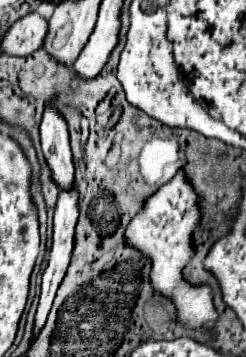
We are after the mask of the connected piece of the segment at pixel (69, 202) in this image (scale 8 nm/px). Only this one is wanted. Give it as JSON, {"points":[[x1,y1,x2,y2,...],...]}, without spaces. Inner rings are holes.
{"points":[[72,186,72,192,60,192,56,210,54,210,54,242,50,248,48,266,42,274,42,292,40,292,40,304,38,304,38,312,36,312,34,332,38,332,44,326,52,300,56,296,56,290,68,270,70,254,74,248,74,228,76,228,78,212,80,210,78,210,76,186]]}

